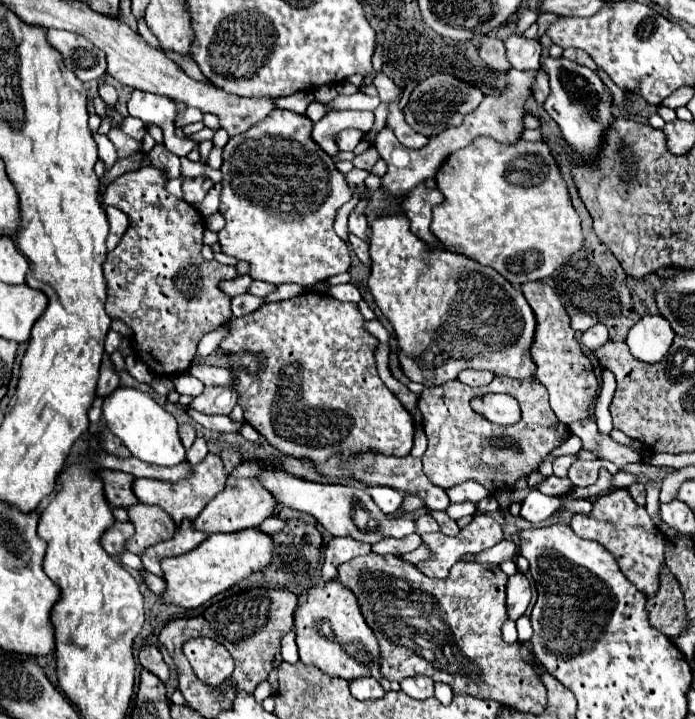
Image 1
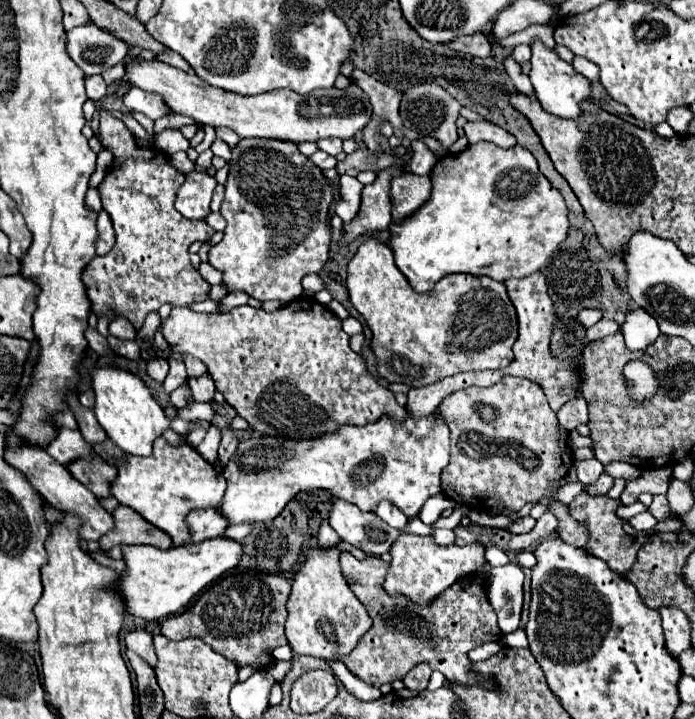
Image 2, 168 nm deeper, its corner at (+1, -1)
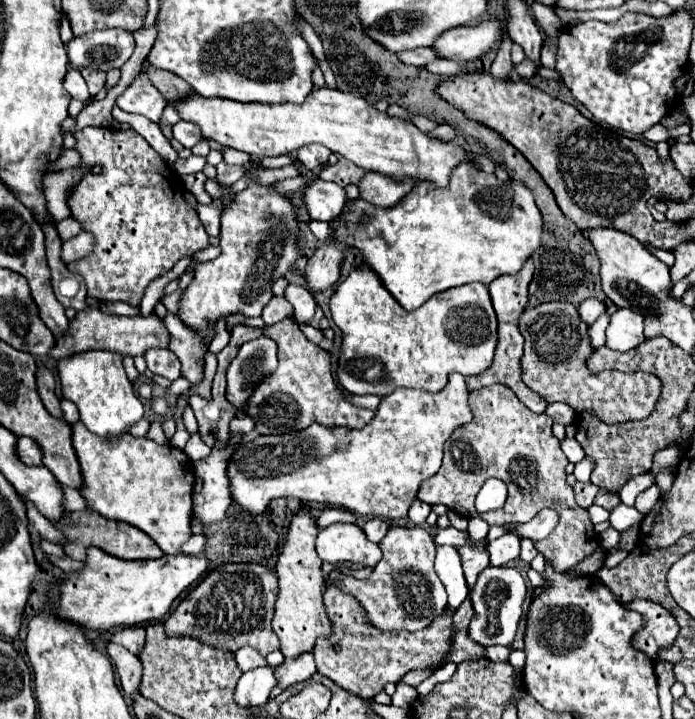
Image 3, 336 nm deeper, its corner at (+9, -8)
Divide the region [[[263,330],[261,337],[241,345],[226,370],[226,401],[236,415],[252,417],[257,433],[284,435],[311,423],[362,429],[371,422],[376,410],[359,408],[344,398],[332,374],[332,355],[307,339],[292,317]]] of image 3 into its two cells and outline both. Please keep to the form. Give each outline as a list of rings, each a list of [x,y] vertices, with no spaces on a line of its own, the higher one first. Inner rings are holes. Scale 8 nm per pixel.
[[[292,317],[265,326],[263,330],[278,345],[278,366],[271,376],[260,381],[247,405],[245,415],[255,421],[257,433],[284,435],[306,429],[311,423],[362,429],[371,422],[376,410],[359,408],[344,398],[345,393],[332,374],[332,355],[307,339]]]
[[[265,334],[249,340],[241,345],[236,357],[229,362],[226,370],[225,397],[228,404],[234,408],[236,415],[245,415],[251,395],[265,377],[271,376],[278,366],[278,345]]]

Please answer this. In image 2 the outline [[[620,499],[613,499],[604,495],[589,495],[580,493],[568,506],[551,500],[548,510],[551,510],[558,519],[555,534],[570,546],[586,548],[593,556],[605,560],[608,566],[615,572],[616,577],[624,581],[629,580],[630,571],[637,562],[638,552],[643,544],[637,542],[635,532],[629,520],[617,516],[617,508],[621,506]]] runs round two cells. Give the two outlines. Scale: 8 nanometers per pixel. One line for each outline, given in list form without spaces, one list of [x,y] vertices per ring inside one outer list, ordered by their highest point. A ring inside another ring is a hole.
[[[580,493],[573,499],[569,507],[571,518],[579,525],[584,527],[588,532],[588,542],[586,545],[587,552],[593,556],[605,560],[608,566],[615,572],[616,577],[624,581],[629,580],[630,571],[634,569],[637,562],[638,552],[643,548],[643,544],[637,542],[635,532],[629,520],[617,516],[617,508],[621,506],[620,499],[613,499],[604,495],[589,495]]]
[[[551,500],[548,510],[551,510],[558,519],[555,534],[559,535],[562,540],[570,546],[578,546],[578,548],[586,548],[588,542],[588,532],[584,527],[579,525],[569,513],[569,507],[560,502]]]

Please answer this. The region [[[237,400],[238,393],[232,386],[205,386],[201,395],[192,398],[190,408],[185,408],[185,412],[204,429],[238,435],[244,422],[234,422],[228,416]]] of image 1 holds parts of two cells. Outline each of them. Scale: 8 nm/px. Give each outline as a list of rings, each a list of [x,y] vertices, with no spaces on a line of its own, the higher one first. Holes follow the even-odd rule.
[[[205,386],[201,395],[192,398],[189,407],[206,415],[228,416],[237,404],[237,400],[238,393],[232,386]]]
[[[185,408],[185,412],[188,414],[188,417],[191,417],[198,426],[203,427],[211,432],[222,432],[222,433],[234,433],[239,434],[242,422],[234,422],[230,416],[225,415],[206,415],[202,414],[199,411],[195,411],[192,408]]]

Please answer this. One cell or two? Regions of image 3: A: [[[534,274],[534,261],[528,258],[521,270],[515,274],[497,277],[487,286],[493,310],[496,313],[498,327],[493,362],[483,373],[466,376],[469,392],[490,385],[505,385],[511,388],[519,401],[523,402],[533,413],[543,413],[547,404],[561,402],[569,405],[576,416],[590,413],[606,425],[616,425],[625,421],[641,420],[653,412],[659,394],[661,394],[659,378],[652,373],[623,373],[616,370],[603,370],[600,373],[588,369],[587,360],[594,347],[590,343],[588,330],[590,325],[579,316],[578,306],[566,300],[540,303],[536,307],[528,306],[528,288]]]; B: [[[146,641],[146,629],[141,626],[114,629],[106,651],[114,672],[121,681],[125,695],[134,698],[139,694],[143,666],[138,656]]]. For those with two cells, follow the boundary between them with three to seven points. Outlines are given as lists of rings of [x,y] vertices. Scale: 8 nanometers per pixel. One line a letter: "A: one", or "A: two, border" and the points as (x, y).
A: two, border (527, 305), (520, 312), (517, 324), (523, 340), (519, 375), (528, 388), (548, 403)
B: two, border (110, 642), (121, 644), (137, 656)

